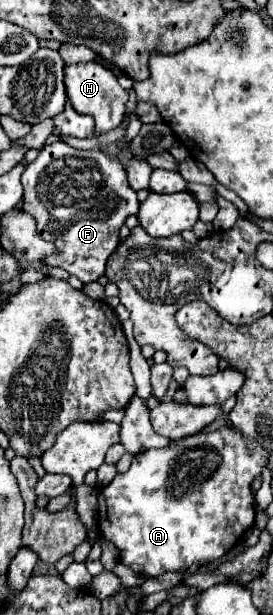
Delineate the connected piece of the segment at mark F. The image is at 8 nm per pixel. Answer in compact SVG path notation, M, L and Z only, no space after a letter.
M52 142L40 150L30 166L26 166L22 186L22 210L36 218L40 236L58 250L58 254L48 256L44 264L62 268L84 284L96 282L104 274L106 260L120 242L118 234L122 224L128 216L136 214L140 206L120 160L102 150L76 150L64 142Z

